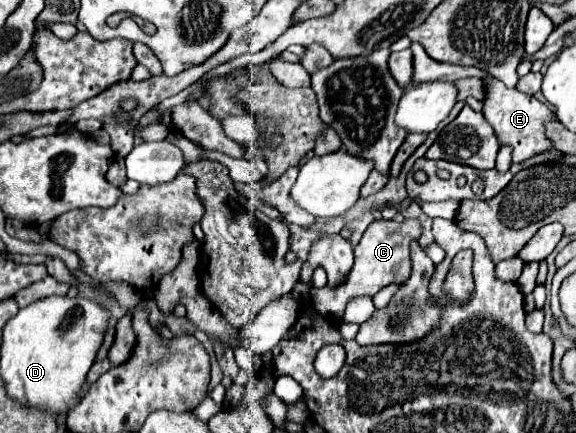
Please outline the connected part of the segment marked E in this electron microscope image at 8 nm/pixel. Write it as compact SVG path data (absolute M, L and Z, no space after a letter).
M485 76L485 98L483 98L483 116L493 126L497 140L501 146L513 148L513 164L521 164L537 154L543 154L553 148L553 142L549 142L545 134L545 124L549 120L557 120L553 110L537 100L535 96L523 94L517 88L507 88L501 80L493 76Z

